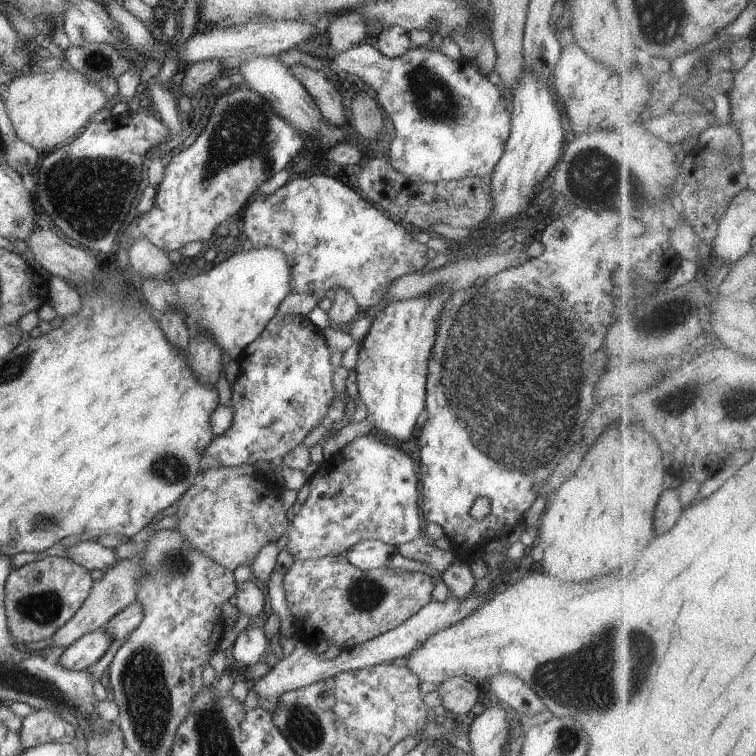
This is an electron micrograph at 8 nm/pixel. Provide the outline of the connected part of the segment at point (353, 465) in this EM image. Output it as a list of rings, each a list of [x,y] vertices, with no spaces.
[[[370,431],[347,443],[331,457],[325,458],[318,468],[313,468],[308,479],[310,492],[298,514],[290,522],[286,548],[294,560],[320,559],[344,554],[354,544],[366,539],[398,547],[414,540],[424,532],[422,516],[418,510],[418,478],[416,462],[403,450],[403,445],[387,444],[378,440],[378,433]]]

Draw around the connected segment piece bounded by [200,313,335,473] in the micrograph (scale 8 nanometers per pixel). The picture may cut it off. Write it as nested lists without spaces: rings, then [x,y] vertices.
[[[276,313],[264,328],[264,332],[253,340],[238,358],[240,366],[234,386],[232,386],[232,426],[222,436],[214,436],[204,448],[200,460],[200,472],[210,468],[236,468],[259,462],[277,463],[306,439],[306,436],[327,418],[330,404],[334,400],[333,374],[330,362],[330,347],[323,331],[306,315],[283,315]]]

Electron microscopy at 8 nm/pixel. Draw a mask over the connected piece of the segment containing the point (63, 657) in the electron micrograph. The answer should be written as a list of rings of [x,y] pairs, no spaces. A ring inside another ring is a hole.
[[[98,629],[86,633],[65,648],[59,657],[58,664],[64,666],[66,670],[86,671],[94,662],[104,656],[112,640],[114,640],[112,634],[108,634],[106,630]]]

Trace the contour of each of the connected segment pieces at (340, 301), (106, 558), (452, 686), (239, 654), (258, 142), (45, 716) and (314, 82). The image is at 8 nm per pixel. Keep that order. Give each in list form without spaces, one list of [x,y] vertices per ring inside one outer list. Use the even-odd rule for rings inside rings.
[[[335,288],[334,302],[327,315],[330,328],[347,333],[350,324],[361,319],[361,312],[356,304],[355,298],[346,288]]]
[[[96,541],[78,542],[76,546],[66,548],[66,552],[68,552],[68,559],[75,561],[89,571],[99,569],[105,573],[112,566],[116,566],[116,562],[118,562],[114,548],[106,548]]]
[[[462,677],[447,678],[436,688],[447,714],[468,714],[478,704],[478,687]]]
[[[245,628],[230,647],[233,662],[240,667],[252,666],[268,652],[268,638],[262,628]]]
[[[235,87],[224,92],[217,100],[204,132],[194,144],[181,152],[172,152],[165,162],[165,173],[157,187],[154,208],[134,218],[126,230],[128,248],[138,238],[148,238],[148,242],[167,252],[178,252],[190,242],[206,242],[214,236],[214,230],[220,224],[227,224],[232,216],[242,210],[264,181],[270,180],[300,154],[300,150],[306,146],[306,140],[308,136],[304,136],[304,132],[286,124],[256,92],[246,87]]]
[[[35,710],[22,719],[20,742],[24,752],[48,743],[75,745],[76,740],[74,726],[70,726],[52,710]]]
[[[300,65],[293,66],[290,69],[292,76],[300,81],[300,84],[310,93],[316,106],[319,108],[322,116],[332,124],[332,126],[345,126],[350,121],[345,117],[343,108],[343,99],[340,92],[336,92],[334,84],[328,80],[328,77],[322,70],[311,70]]]

